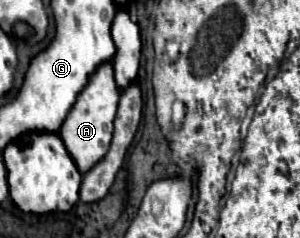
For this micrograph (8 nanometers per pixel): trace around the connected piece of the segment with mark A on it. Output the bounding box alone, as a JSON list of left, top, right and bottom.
[58,61,120,173]

